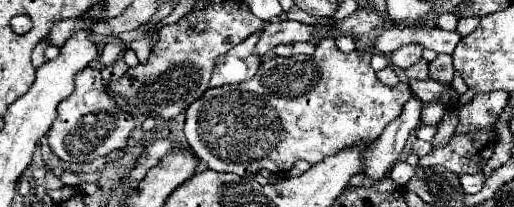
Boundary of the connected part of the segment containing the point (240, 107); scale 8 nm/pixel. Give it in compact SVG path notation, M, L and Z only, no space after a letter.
M322 39L316 45L314 57L272 57L260 63L258 73L244 83L206 89L206 93L186 109L186 141L208 169L236 173L240 177L252 175L260 169L270 173L288 173L300 159L316 165L342 147L358 141L374 141L380 137L384 127L402 113L404 103L410 99L410 87L398 85L392 89L380 83L370 67L370 57L370 51L358 49L342 53L332 39Z

